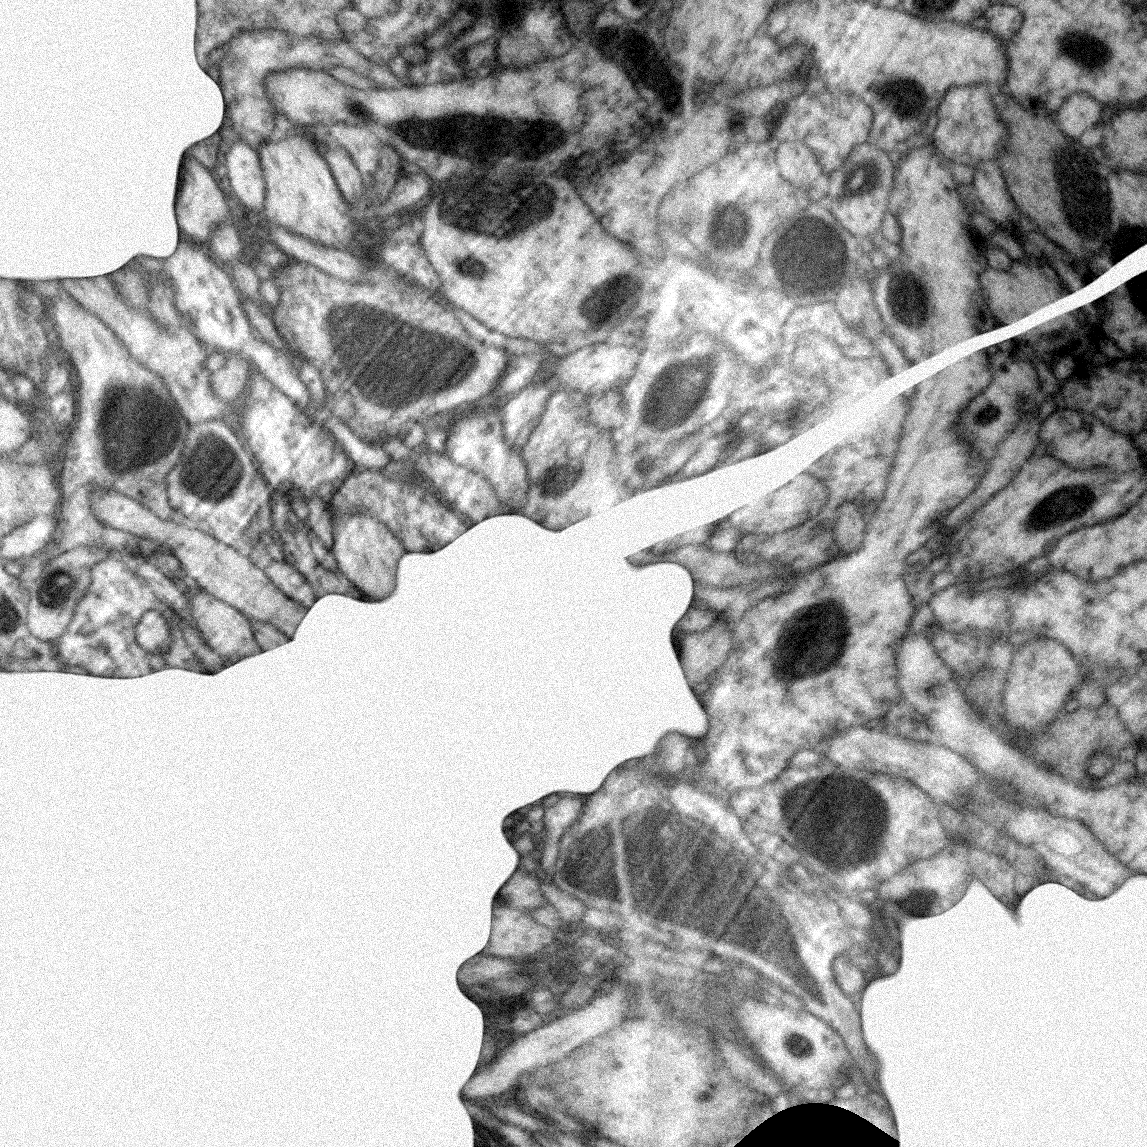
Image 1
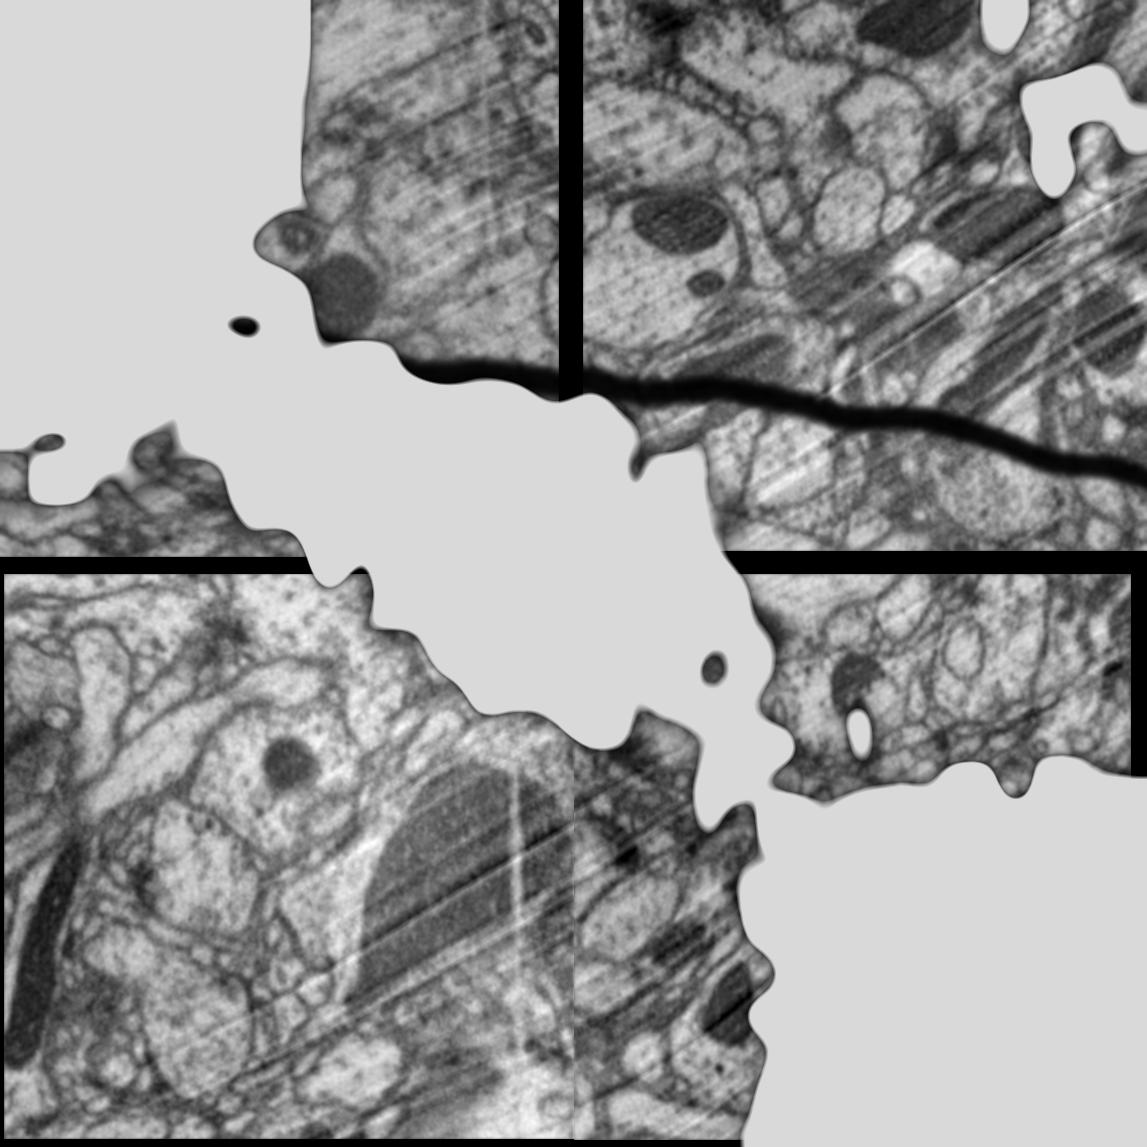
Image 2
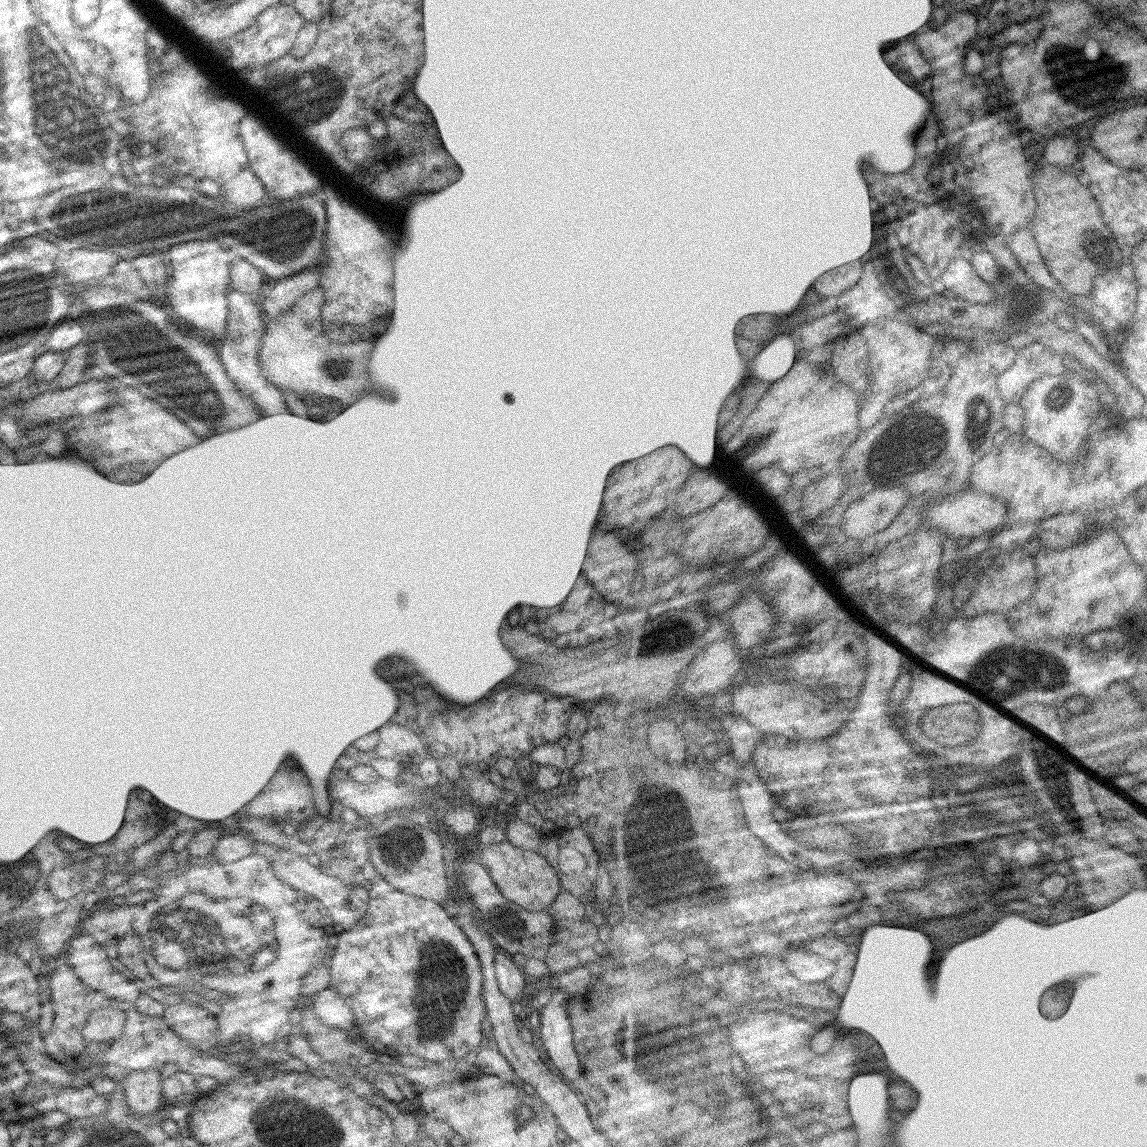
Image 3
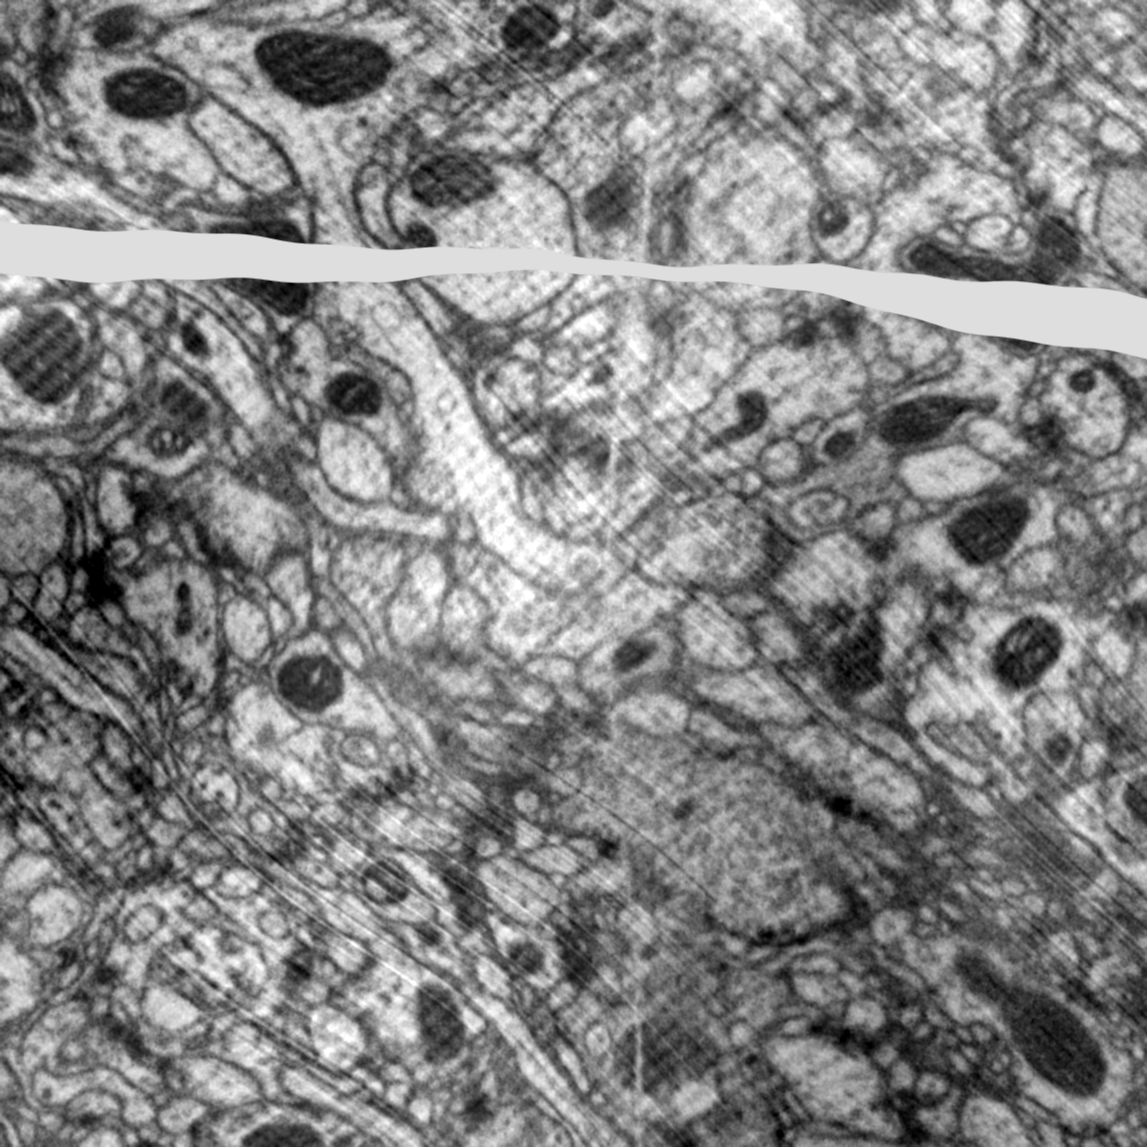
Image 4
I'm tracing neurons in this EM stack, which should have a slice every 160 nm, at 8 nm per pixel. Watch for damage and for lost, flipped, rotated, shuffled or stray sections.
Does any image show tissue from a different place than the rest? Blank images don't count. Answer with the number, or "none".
none

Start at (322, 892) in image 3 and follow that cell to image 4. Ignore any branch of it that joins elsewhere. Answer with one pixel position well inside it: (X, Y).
(348, 954)

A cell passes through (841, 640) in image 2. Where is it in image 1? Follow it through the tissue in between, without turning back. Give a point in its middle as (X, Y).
(271, 642)

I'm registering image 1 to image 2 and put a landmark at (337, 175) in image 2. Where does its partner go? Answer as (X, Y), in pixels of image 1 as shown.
(812, 148)

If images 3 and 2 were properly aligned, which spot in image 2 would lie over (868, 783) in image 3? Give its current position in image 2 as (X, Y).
(260, 741)

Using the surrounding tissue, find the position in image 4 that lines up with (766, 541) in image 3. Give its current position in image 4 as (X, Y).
(723, 553)

